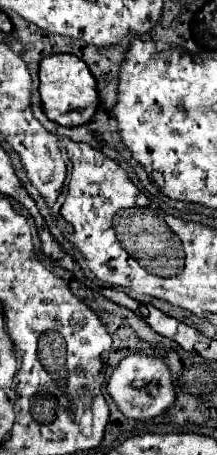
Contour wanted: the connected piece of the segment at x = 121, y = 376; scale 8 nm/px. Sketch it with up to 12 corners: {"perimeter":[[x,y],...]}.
{"perimeter":[[131,354],[107,390],[123,416],[163,414],[175,392],[161,358]]}

